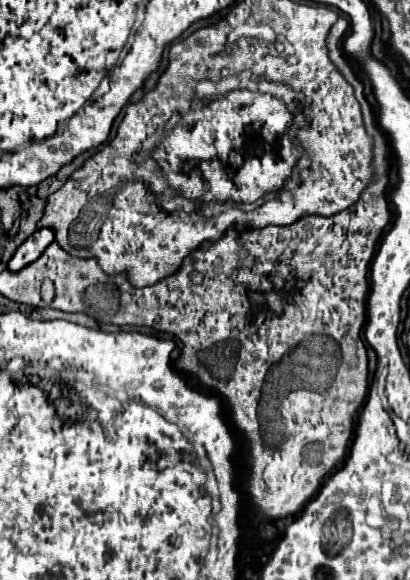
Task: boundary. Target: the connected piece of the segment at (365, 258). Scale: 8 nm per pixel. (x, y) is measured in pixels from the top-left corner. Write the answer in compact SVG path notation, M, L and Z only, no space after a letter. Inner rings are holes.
M339 17L337 23L329 29L329 35L327 35L327 49L329 49L329 59L335 63L335 67L341 71L341 75L345 77L345 81L355 89L355 97L357 101L361 103L361 113L363 113L363 123L365 123L365 129L369 133L369 137L373 139L373 177L371 177L371 183L363 189L361 197L351 205L347 207L345 211L339 211L331 217L323 217L323 215L305 215L303 219L297 219L295 223L291 225L269 225L269 227L263 227L263 229L243 229L243 231L237 231L235 227L229 227L221 239L217 239L215 243L209 243L205 241L199 249L195 249L189 257L185 257L183 265L179 271L175 271L175 275L169 275L167 279L161 279L159 283L155 285L149 285L149 287L133 287L129 281L127 281L127 275L119 273L119 275L107 275L99 261L97 259L79 259L79 257L73 257L71 253L67 253L57 241L53 241L41 255L37 261L29 263L29 265L35 265L37 269L31 269L29 265L25 265L21 271L39 271L39 267L43 267L39 271L39 277L51 277L55 281L55 289L57 289L57 295L55 295L55 305L49 303L49 307L53 309L61 309L61 311L71 311L71 313L87 313L91 317L95 317L99 323L113 323L113 325L137 325L137 327L151 327L159 333L169 333L173 337L177 337L181 343L183 343L183 349L181 349L181 355L177 359L177 367L195 379L195 383L199 383L201 387L207 387L211 391L215 391L215 395L223 397L225 403L227 403L227 409L229 409L229 419L233 421L235 425L235 431L239 437L243 437L245 441L245 449L247 449L247 467L245 467L245 477L241 479L241 489L247 497L251 497L251 515L253 517L261 517L261 519L283 519L283 517L291 517L295 513L299 513L305 503L319 491L321 483L331 475L331 471L345 459L347 455L347 449L349 449L349 443L351 443L351 437L353 437L353 431L355 431L355 419L359 415L359 409L361 405L365 403L365 397L367 397L367 391L369 391L369 359L367 359L367 349L365 349L365 343L361 339L361 329L365 325L365 303L367 303L367 295L369 295L369 279L367 279L367 271L369 271L369 265L371 265L371 257L375 255L375 247L385 231L385 227L389 225L391 221L391 209L389 209L389 203L385 199L385 187L387 187L387 175L389 175L389 155L391 155L391 149L389 149L389 143L387 143L387 137L383 135L381 127L377 125L373 113L371 113L371 107L369 103L365 101L365 95L363 95L363 83L357 79L347 55L343 53L341 49L341 39L347 31L349 23L345 17ZM193 271L201 271L203 273L203 283L201 285L195 285L191 283L189 275ZM263 275L275 275L275 279L271 279L271 287L267 287L267 279L263 279ZM291 285L297 285L297 293L291 295L289 299L285 299L285 313L281 317L271 317L271 315L259 315L253 323L249 323L247 319L247 311L251 309L251 305L247 303L247 299L243 299L243 287L263 287L263 291L271 291L271 289L291 289ZM271 369L273 369L273 381L271 381L271 387L269 389L269 395L263 393L265 391L265 385L267 385L267 379L271 375Z

